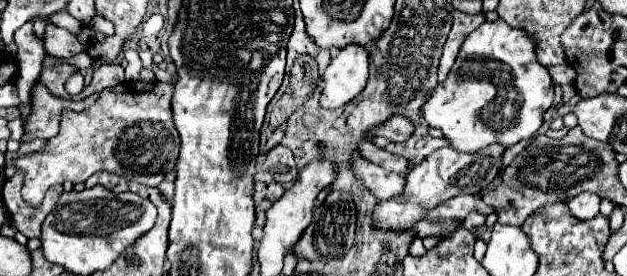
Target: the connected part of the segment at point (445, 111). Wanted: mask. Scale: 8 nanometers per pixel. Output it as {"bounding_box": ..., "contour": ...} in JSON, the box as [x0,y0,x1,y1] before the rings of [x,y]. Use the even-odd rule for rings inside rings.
{"bounding_box":[422,19,552,153],"contour":[[[498,19],[494,23],[482,23],[466,37],[446,81],[438,83],[434,89],[430,89],[430,93],[426,93],[422,115],[430,127],[440,129],[450,145],[462,153],[478,153],[478,149],[486,149],[494,143],[508,149],[522,139],[532,139],[536,135],[544,113],[552,105],[552,97],[552,79],[548,69],[534,57],[534,41],[526,35],[526,31],[512,29],[506,21]]]}

